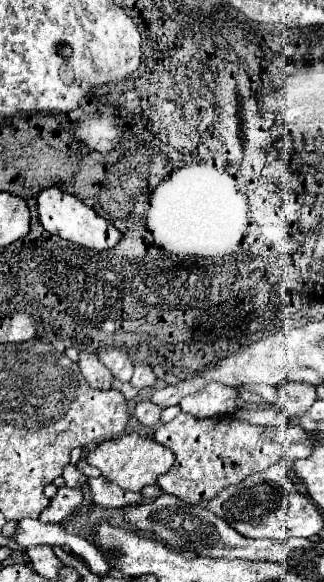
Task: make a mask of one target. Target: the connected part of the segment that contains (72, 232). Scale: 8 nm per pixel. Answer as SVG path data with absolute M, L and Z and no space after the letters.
M58 186L44 188L36 198L36 206L38 206L38 220L44 226L44 230L48 230L50 234L56 234L64 240L70 240L74 244L82 244L82 246L92 248L92 250L114 248L120 240L120 232L108 220L98 216L92 208L88 208L76 196L62 192Z

